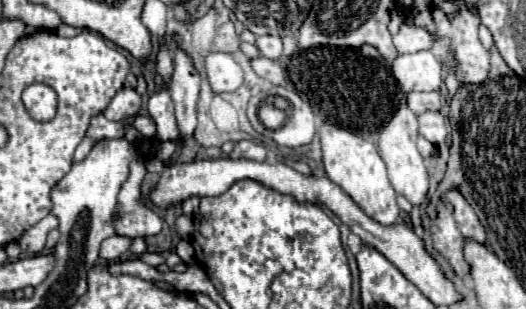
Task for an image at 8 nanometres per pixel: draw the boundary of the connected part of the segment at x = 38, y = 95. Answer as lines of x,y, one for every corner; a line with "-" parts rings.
46,84
28,86
22,92
22,102
24,102
28,114
38,122
48,122
50,118
54,118
56,108
58,108
58,96

